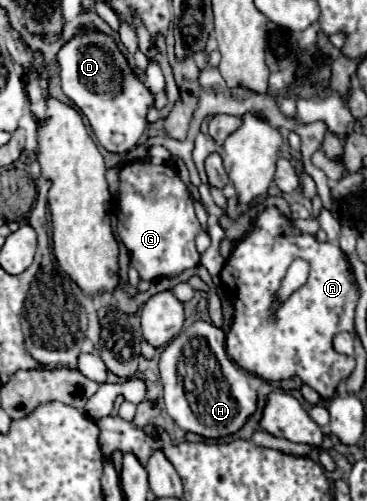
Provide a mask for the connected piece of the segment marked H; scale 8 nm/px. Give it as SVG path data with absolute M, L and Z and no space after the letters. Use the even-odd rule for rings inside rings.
M196 320L190 328L168 342L160 354L160 376L164 384L164 404L170 418L184 432L202 438L220 440L236 434L258 408L258 392L250 386L248 372L236 366L226 354L224 330L206 320ZM202 362L208 362L208 370L212 370L212 384L202 384ZM220 374L226 382L220 382Z

